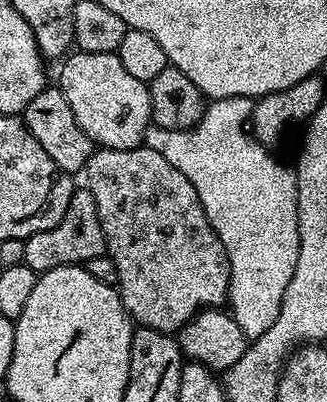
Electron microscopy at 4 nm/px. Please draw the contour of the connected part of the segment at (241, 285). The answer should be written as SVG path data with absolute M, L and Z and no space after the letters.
M249 97L211 100L206 106L206 112L202 114L202 118L193 129L169 129L151 124L150 128L146 130L145 139L148 148L162 153L164 159L168 159L168 163L172 163L172 167L176 167L176 171L180 171L180 175L184 175L184 179L188 179L188 183L192 183L192 187L196 189L196 195L204 207L208 223L216 231L228 259L228 267L230 268L228 312L231 317L236 319L236 323L240 323L240 331L244 331L247 339L257 339L260 335L264 335L264 331L268 331L268 327L272 327L272 323L276 323L276 315L280 315L280 303L284 299L284 291L288 291L288 283L292 283L292 271L296 271L296 259L298 258L298 178L291 170L289 173L280 162L269 154L271 152L265 146L259 145L248 132L248 122L252 109L253 102Z

